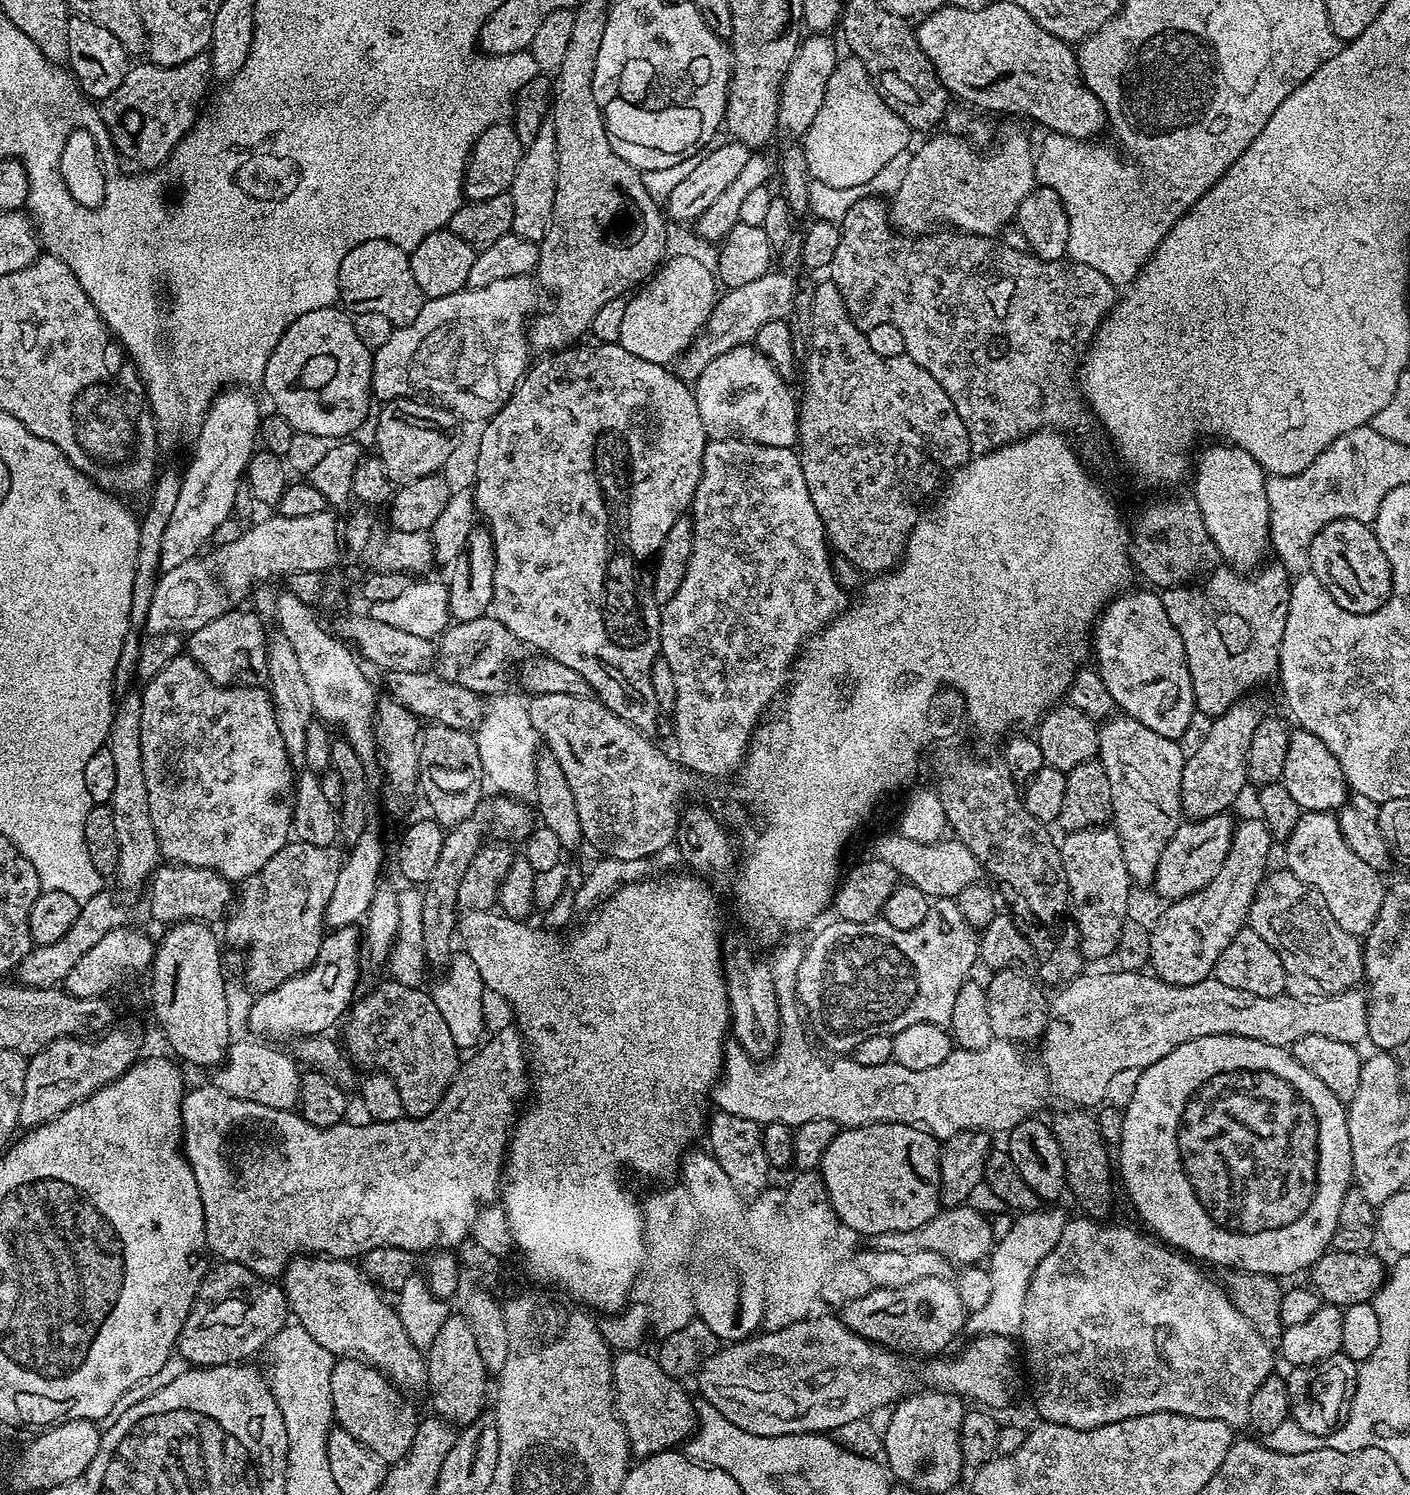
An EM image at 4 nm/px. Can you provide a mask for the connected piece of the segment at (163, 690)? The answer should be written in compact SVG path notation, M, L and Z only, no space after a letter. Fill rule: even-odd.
M190 655L176 656L169 664L157 673L155 677L143 685L141 702L141 750L142 769L146 778L146 793L149 798L150 821L153 822L157 835L160 855L165 861L183 865L185 868L206 868L209 872L216 872L229 882L242 882L246 877L253 876L278 850L282 850L293 835L292 818L294 815L294 772L293 761L284 748L282 734L279 733L276 704L272 700L272 693L267 687L262 688L234 688L215 684L200 668Z

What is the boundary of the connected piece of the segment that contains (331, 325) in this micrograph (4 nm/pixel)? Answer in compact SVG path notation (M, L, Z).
M333 306L310 310L310 314L302 314L294 321L282 334L278 346L274 346L262 381L262 388L272 399L271 407L287 418L292 428L306 434L322 434L322 438L333 442L351 437L355 428L362 427L374 401L373 349L354 334L352 316L338 309Z

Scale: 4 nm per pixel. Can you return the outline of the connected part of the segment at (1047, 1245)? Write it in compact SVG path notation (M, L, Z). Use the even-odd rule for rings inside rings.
M1033 1210L1021 1212L1016 1221L1004 1232L1004 1237L995 1241L994 1247L986 1261L990 1278L994 1282L994 1291L982 1310L971 1313L966 1320L966 1332L969 1337L1003 1336L1019 1337L1020 1327L1024 1321L1026 1310L1026 1294L1030 1290L1030 1282L1038 1270L1038 1266L1052 1249L1052 1245L1062 1227L1052 1212Z

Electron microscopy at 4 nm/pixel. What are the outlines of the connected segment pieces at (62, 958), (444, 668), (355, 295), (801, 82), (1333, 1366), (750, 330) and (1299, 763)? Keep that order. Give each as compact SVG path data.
M108 890L94 894L94 898L81 903L78 918L74 918L74 926L70 926L70 930L66 930L66 934L62 934L58 942L38 944L28 951L26 958L22 958L20 964L14 969L14 976L17 976L15 979L26 988L55 988L63 985L70 970L82 961L82 956L101 942L102 938L116 926L121 925L125 919L123 916L123 910L112 901Z
M485 614L473 620L453 623L444 629L435 649L434 668L442 679L452 684L461 684L463 688L473 690L486 688L486 692L492 694L501 687L499 676L504 672L502 664L514 659L519 648L514 634L510 634L510 630L506 630L495 615Z
M367 240L354 246L354 250L342 258L342 266L338 270L340 300L360 304L356 306L363 306L370 312L386 314L394 326L414 322L426 297L418 282L414 282L414 270L410 270L408 257L405 249L389 240Z
M813 32L805 35L796 48L790 70L784 76L783 86L780 87L777 131L788 137L788 140L803 135L810 122L814 120L814 115L818 114L818 110L824 104L826 82L840 60L839 55L836 56L836 46L830 37L831 35L825 33Z
M1339 1351L1322 1362L1312 1364L1309 1368L1292 1368L1287 1373L1288 1397L1292 1407L1290 1416L1302 1426L1302 1430L1309 1436L1328 1436L1336 1431L1345 1420L1348 1419L1352 1409L1352 1399L1356 1393L1356 1374L1358 1371L1357 1361L1352 1360L1343 1352Z
M769 270L762 278L729 288L716 300L707 324L702 329L703 355L711 358L723 352L739 349L748 339L755 337L760 328L771 320L787 317L796 300L796 284L784 270Z
M1296 730L1296 733L1293 731L1289 735L1282 783L1290 792L1290 798L1294 798L1294 802L1298 802L1298 806L1305 812L1335 813L1349 803L1348 780L1342 774L1334 754L1330 754L1322 738L1314 738L1314 734L1303 730Z

